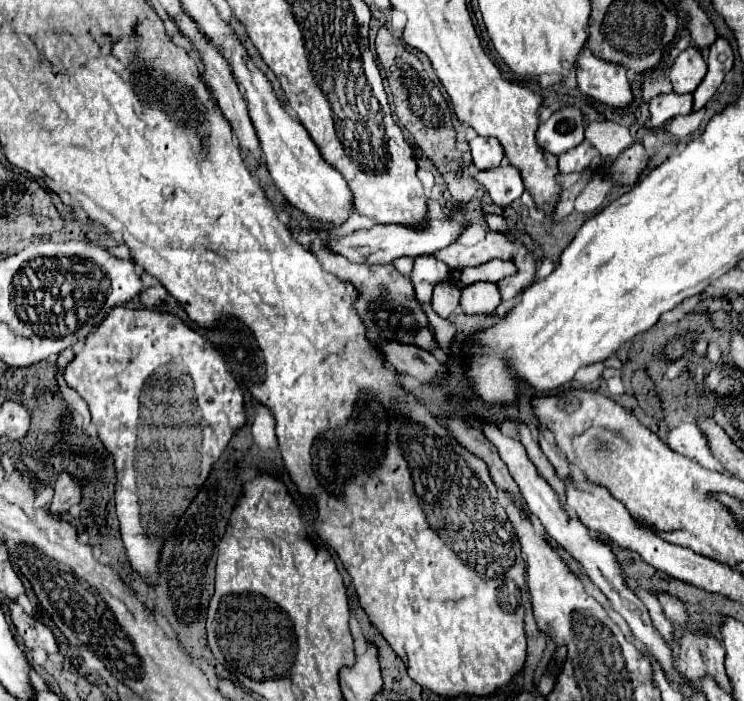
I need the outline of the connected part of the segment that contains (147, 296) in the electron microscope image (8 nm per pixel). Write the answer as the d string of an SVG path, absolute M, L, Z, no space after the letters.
M162 285L150 287L150 289L146 289L146 291L140 295L140 301L142 301L144 307L148 307L148 309L154 309L154 307L158 307L158 305L164 305L166 299L168 299L168 295L166 295L166 289L164 289Z

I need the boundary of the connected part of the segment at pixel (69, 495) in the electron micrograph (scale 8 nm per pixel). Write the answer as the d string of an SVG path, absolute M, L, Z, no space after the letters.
M62 471L56 479L56 485L54 485L54 499L50 503L52 515L66 513L72 505L80 503L80 499L82 499L80 479L70 475L68 471Z

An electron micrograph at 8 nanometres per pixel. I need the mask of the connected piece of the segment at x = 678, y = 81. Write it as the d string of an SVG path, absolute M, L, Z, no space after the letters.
M688 47L684 53L680 53L670 69L670 83L674 93L694 93L700 81L706 75L706 63L700 53L692 51Z

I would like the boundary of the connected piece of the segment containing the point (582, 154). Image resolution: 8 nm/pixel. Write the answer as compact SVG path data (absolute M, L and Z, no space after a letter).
M582 141L578 147L562 153L558 157L558 169L560 173L580 173L584 171L594 159L598 159L598 151L588 143L588 141Z

